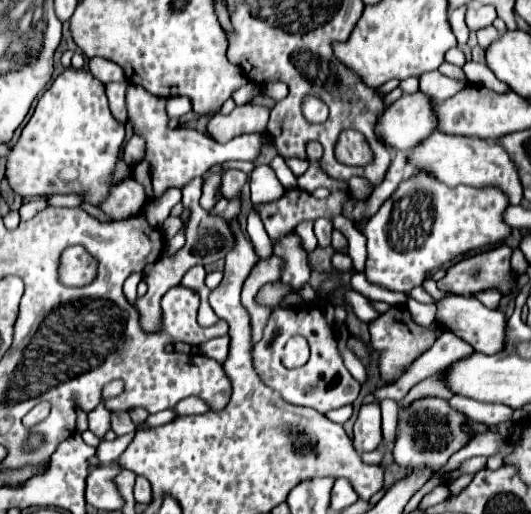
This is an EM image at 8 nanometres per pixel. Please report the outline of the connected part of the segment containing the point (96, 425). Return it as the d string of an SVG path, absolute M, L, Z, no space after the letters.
M96 407L94 413L88 413L88 423L90 423L90 431L98 439L104 439L104 435L110 431L110 411L104 407Z

